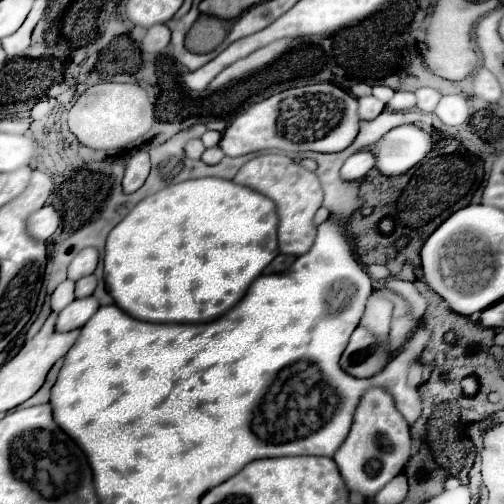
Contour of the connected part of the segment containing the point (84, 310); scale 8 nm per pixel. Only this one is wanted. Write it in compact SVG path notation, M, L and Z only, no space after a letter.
M88 296L88 298L82 298L82 300L74 300L70 302L60 314L58 314L58 320L56 320L56 330L58 332L70 332L70 330L76 330L76 328L82 328L88 318L92 318L92 314L100 308L98 300L94 296Z

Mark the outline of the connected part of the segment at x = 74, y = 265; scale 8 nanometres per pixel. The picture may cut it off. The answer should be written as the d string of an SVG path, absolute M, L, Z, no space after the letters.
M84 248L68 266L68 278L80 280L84 276L90 276L96 270L98 264L98 250L96 248Z

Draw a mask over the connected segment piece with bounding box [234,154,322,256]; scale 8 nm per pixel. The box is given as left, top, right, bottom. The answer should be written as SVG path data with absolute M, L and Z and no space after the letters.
M262 154L246 162L234 176L234 182L250 186L252 190L268 196L276 204L280 254L300 256L312 248L312 242L316 238L316 226L312 218L322 206L322 188L314 172L304 170L300 164L292 162L282 154Z

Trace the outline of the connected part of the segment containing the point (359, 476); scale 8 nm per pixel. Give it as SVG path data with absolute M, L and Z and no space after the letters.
M380 386L368 388L356 406L348 438L334 454L334 462L338 464L348 490L360 492L368 500L372 500L378 490L382 490L394 476L398 476L404 470L408 460L410 460L408 422L398 412L392 394L388 394L386 388Z

